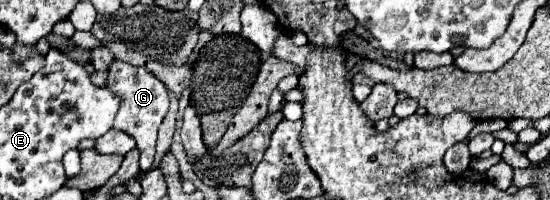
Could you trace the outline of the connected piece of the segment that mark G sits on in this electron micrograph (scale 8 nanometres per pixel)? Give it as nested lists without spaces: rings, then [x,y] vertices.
[[[116,60],[110,70],[108,70],[108,88],[120,96],[122,104],[120,110],[116,114],[116,122],[114,128],[122,130],[126,134],[130,134],[136,140],[136,146],[140,148],[140,170],[148,172],[152,168],[154,162],[154,154],[156,154],[156,134],[158,134],[158,126],[162,122],[162,118],[168,112],[168,90],[166,86],[152,76],[146,68],[138,68],[126,62]]]

